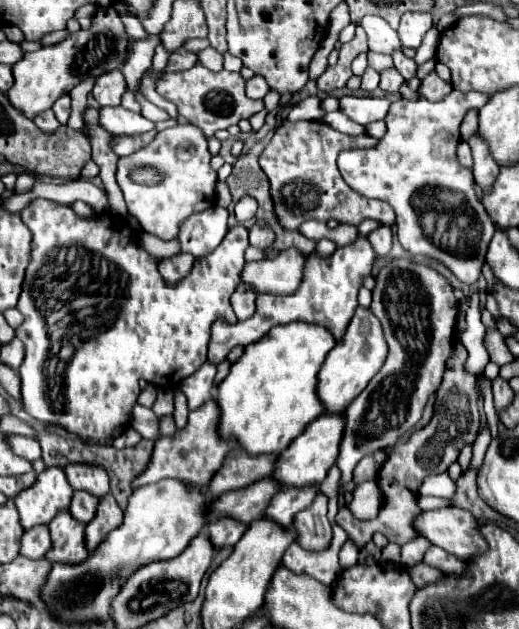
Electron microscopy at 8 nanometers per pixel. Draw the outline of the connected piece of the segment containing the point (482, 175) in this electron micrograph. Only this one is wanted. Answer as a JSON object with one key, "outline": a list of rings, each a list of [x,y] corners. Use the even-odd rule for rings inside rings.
{"outline":[[[477,132],[467,140],[467,144],[473,150],[473,160],[475,160],[473,174],[475,174],[475,182],[481,188],[489,188],[493,184],[495,176],[499,174],[499,166],[497,166],[497,162],[493,162],[493,158],[489,154],[489,146],[485,146],[485,140],[479,138]]]}

